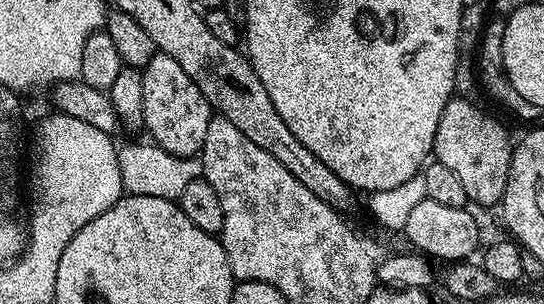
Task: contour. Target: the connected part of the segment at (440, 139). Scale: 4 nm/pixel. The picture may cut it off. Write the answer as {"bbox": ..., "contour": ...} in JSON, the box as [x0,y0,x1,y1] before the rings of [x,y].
{"bbox":[433,97,515,208],"contour":[[[469,97],[450,99],[439,117],[439,129],[435,129],[433,155],[436,162],[447,165],[459,177],[470,204],[496,208],[507,189],[515,143],[512,138],[509,140],[508,129],[495,116],[473,102]]]}

